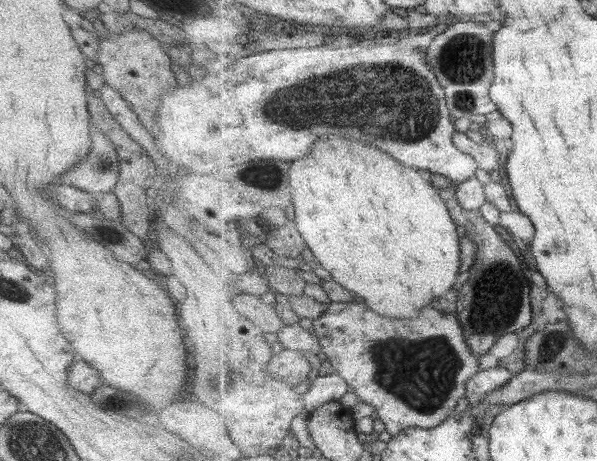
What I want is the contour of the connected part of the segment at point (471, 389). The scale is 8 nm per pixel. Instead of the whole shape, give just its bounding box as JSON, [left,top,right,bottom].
[466,367,514,408]

